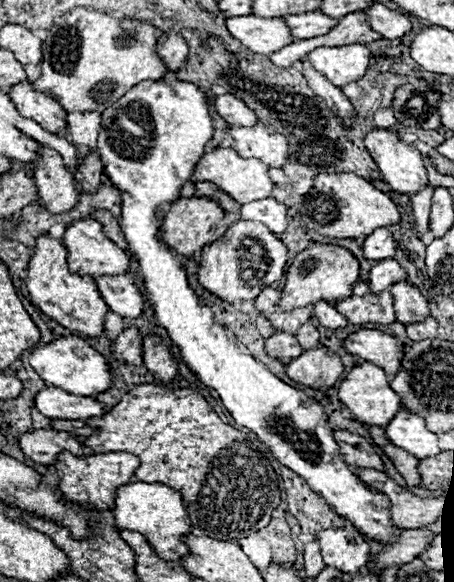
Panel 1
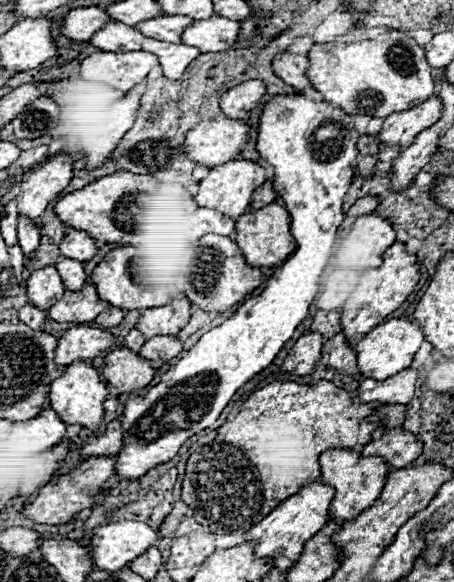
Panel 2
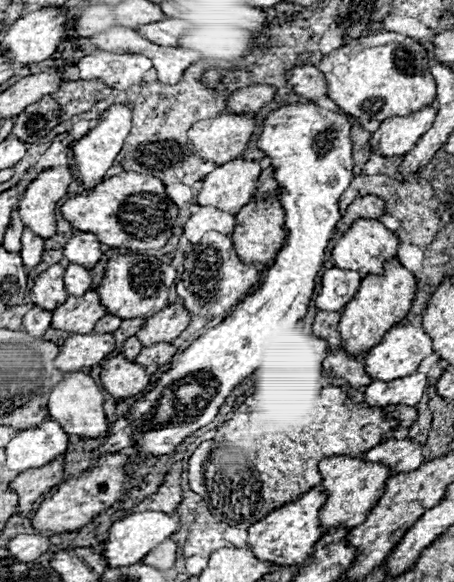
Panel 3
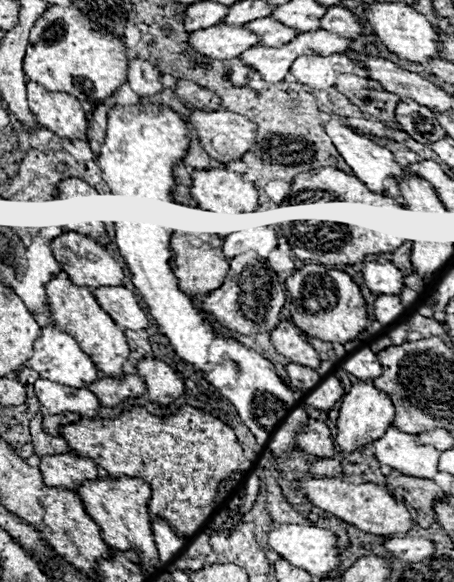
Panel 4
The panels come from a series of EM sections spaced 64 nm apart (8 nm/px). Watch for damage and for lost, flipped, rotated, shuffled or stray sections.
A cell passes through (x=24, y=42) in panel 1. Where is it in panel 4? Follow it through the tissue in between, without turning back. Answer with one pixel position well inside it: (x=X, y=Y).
(x=3, y=13)

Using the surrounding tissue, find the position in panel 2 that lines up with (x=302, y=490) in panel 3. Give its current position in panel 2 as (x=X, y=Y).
(x=302, y=488)

